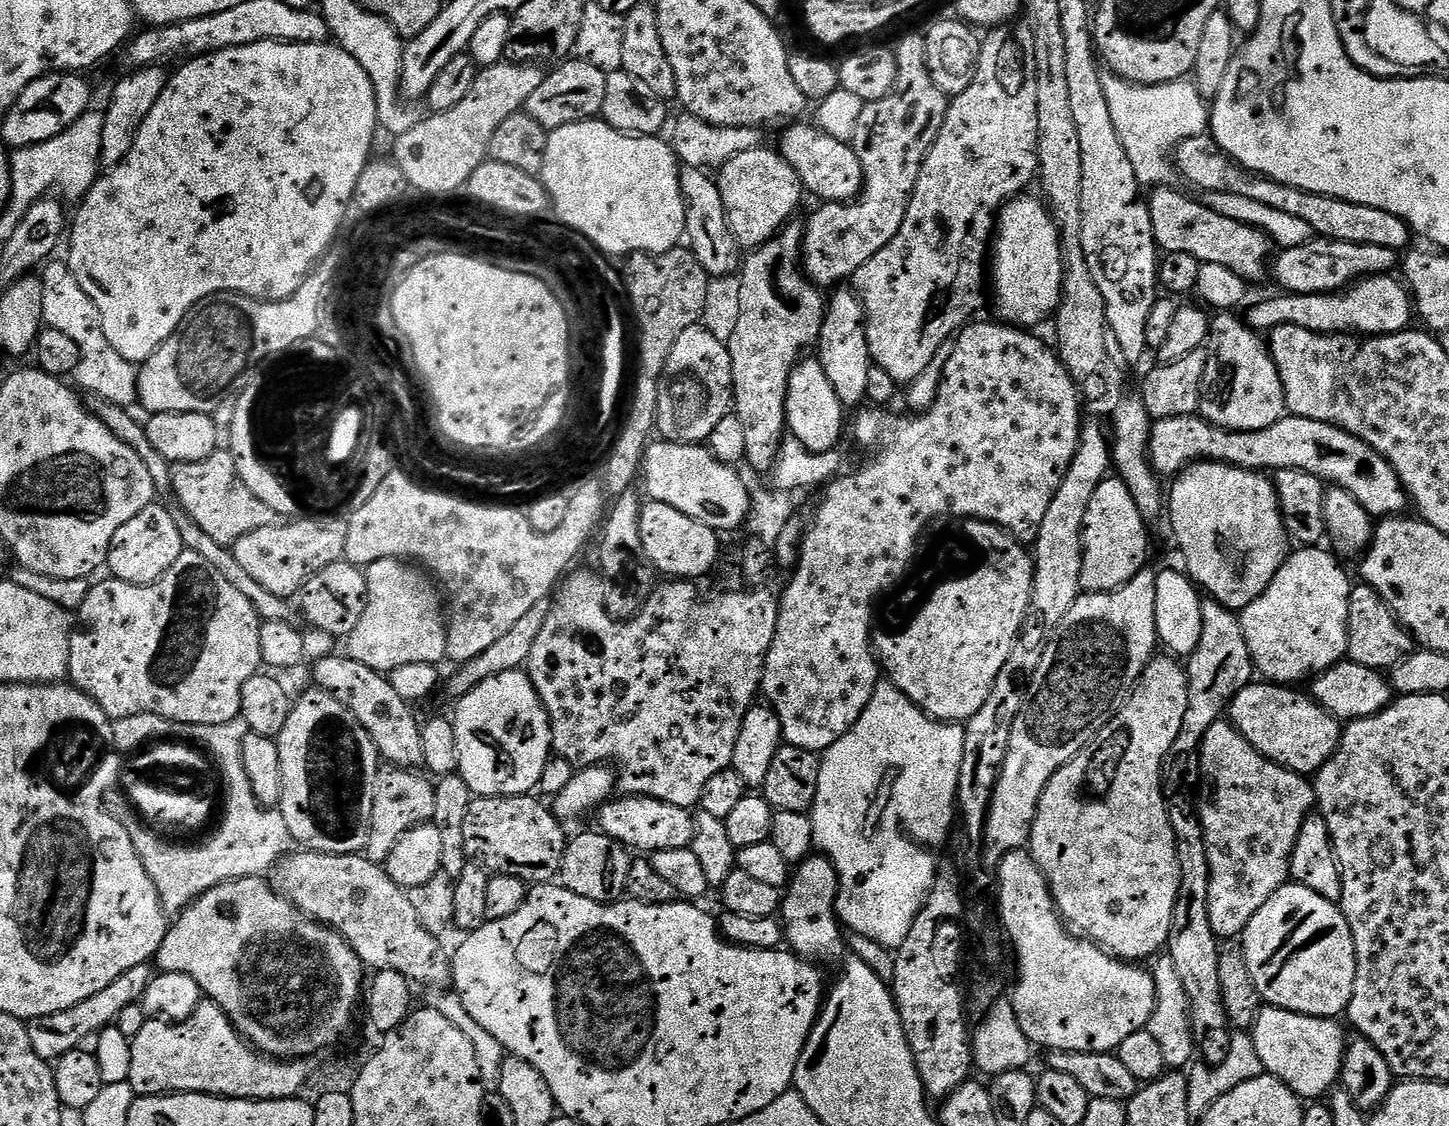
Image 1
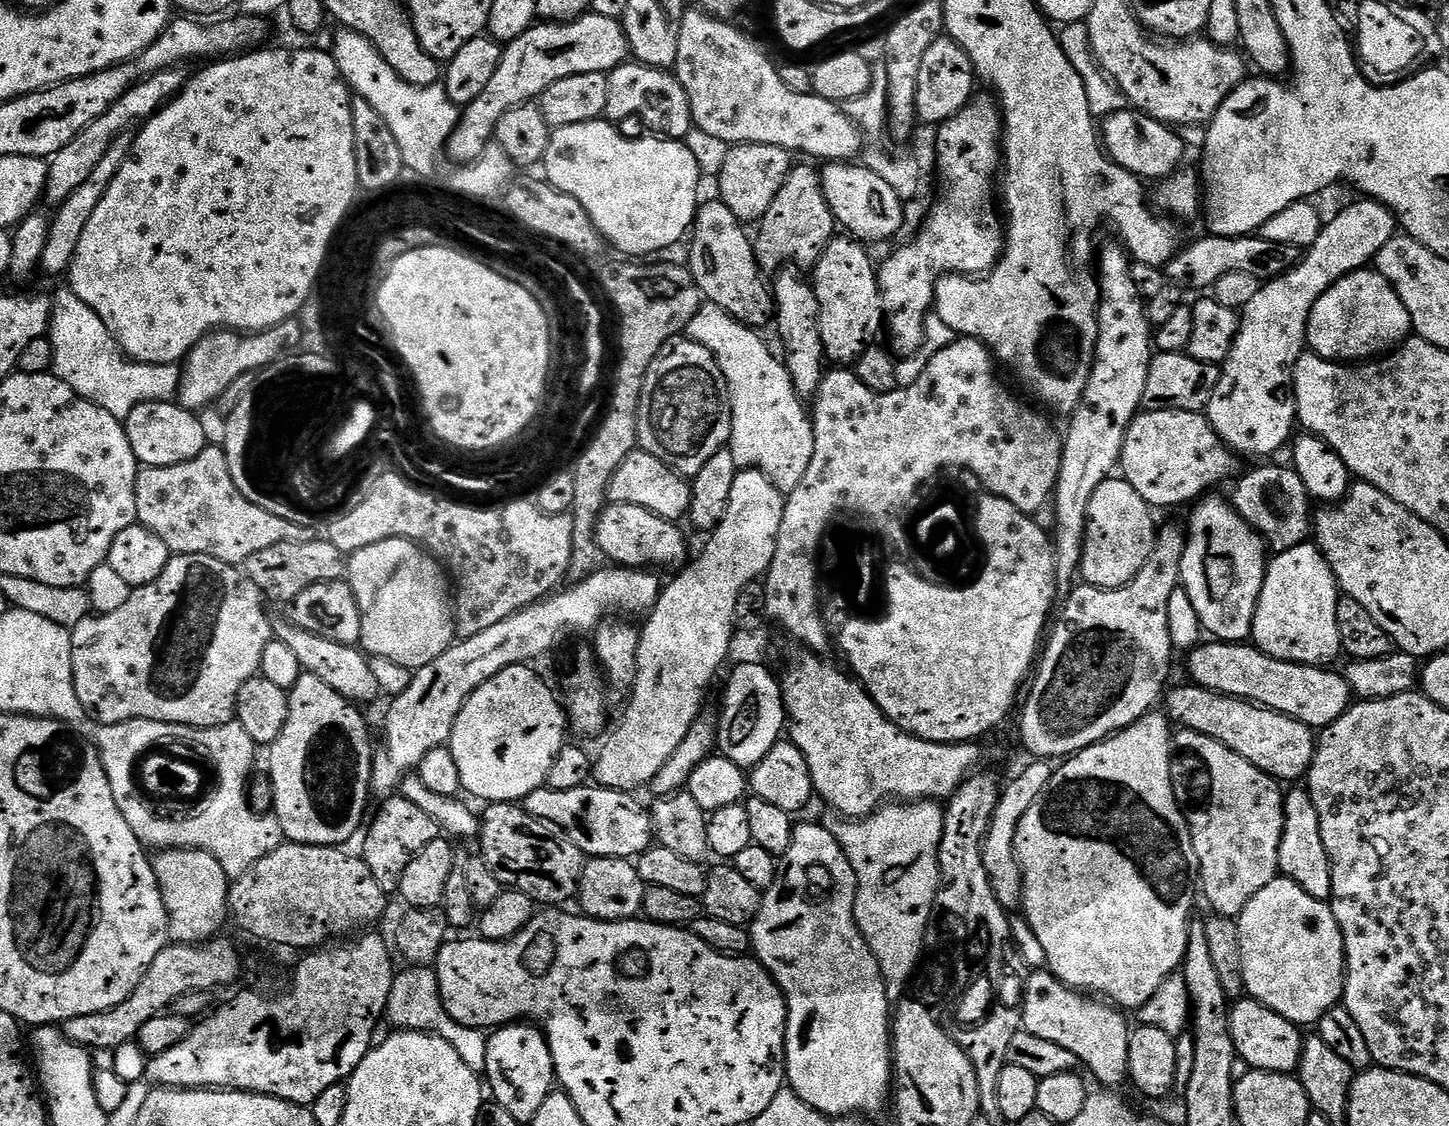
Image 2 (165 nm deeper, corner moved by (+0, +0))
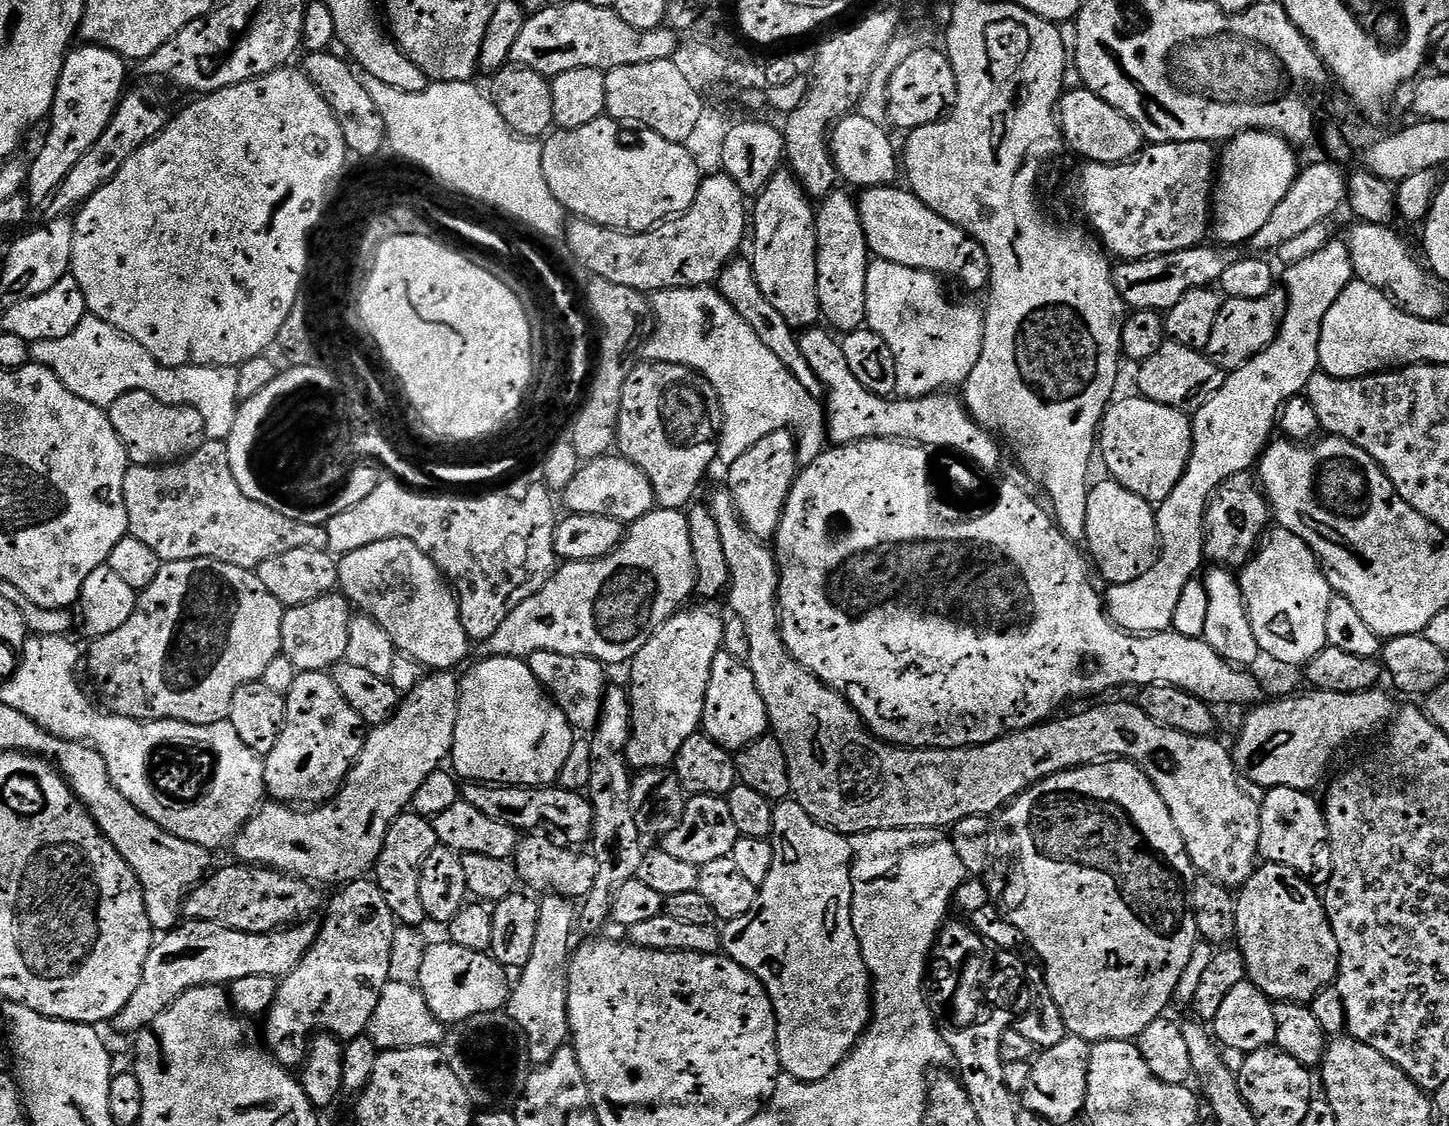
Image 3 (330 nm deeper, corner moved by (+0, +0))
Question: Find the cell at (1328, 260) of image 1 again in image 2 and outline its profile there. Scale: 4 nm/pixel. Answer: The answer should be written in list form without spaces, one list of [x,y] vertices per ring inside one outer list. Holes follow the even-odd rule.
[[[1204,234],[1201,240],[1193,244],[1185,243],[1174,257],[1166,265],[1166,273],[1173,285],[1181,289],[1204,288],[1211,289],[1212,285],[1222,278],[1222,274],[1241,272],[1242,274],[1254,274],[1262,282],[1273,280],[1281,276],[1283,272],[1289,272],[1295,264],[1302,259],[1301,249],[1294,246],[1286,246],[1278,242],[1270,242],[1259,234],[1251,236],[1213,236]]]

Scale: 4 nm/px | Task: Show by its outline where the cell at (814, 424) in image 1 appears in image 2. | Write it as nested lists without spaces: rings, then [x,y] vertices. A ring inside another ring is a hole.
[[[795,266],[781,268],[775,273],[773,280],[776,281],[771,281],[770,291],[774,301],[774,328],[776,324],[780,331],[780,340],[784,343],[784,368],[790,374],[794,390],[800,395],[800,399],[808,402],[815,397],[826,371],[818,298],[805,273]]]

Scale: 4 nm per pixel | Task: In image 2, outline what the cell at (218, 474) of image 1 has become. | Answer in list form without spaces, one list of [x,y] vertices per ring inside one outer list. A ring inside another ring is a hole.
[[[220,446],[204,448],[198,458],[190,458],[190,462],[182,462],[178,466],[141,467],[136,475],[136,518],[145,528],[158,534],[162,542],[166,542],[169,553],[206,554],[237,566],[247,565],[258,550],[267,550],[282,542],[310,542],[318,536],[316,528],[286,522],[286,518],[278,518],[278,514],[270,514],[270,510],[254,506],[254,502],[250,502],[250,498],[246,498],[246,494],[234,486],[228,459]]]

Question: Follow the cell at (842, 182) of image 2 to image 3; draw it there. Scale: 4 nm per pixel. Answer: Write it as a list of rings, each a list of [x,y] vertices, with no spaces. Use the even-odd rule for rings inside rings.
[[[896,187],[865,188],[859,193],[862,230],[866,234],[869,253],[875,259],[932,272],[940,278],[953,276],[962,287],[983,293],[990,274],[983,246],[958,226],[946,222],[946,218],[934,214],[934,210],[907,187]]]

